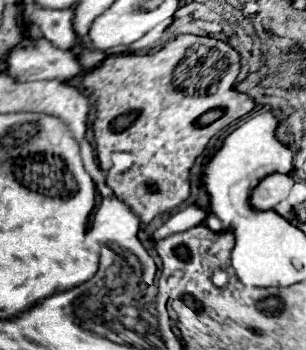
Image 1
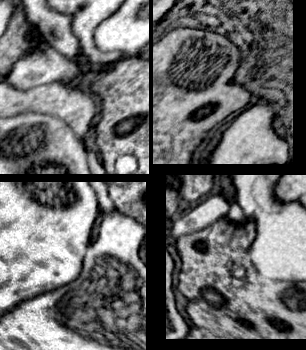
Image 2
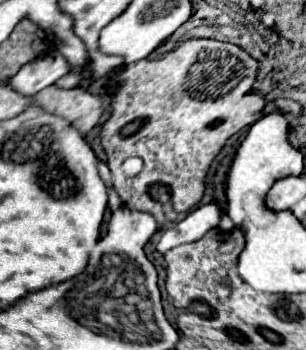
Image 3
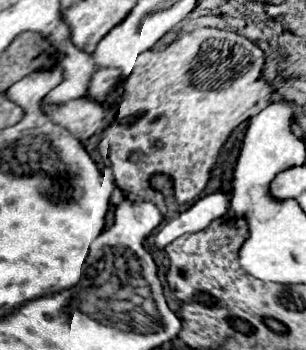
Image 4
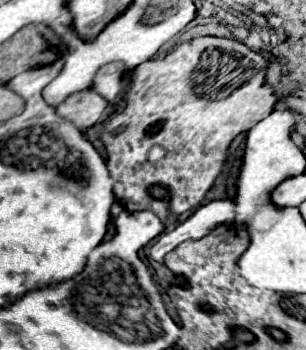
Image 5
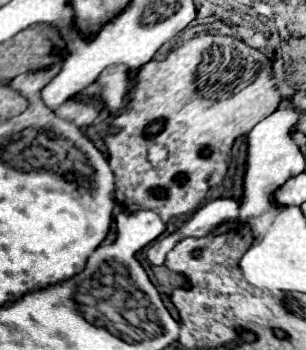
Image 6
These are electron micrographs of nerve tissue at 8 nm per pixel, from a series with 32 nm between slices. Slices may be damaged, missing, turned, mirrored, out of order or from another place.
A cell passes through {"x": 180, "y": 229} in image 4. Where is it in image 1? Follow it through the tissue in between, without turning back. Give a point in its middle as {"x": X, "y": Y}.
{"x": 188, "y": 219}

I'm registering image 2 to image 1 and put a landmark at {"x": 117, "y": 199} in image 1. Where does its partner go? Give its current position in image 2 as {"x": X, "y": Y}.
{"x": 118, "y": 210}

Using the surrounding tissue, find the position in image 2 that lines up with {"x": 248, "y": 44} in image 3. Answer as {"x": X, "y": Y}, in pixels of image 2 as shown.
{"x": 235, "y": 33}

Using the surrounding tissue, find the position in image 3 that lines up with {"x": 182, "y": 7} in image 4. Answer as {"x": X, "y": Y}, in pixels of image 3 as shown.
{"x": 180, "y": 16}

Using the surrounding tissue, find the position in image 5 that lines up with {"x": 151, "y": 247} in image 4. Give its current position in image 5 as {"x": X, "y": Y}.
{"x": 149, "y": 256}

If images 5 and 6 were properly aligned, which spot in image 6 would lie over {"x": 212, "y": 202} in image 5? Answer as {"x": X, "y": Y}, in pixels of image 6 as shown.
{"x": 212, "y": 202}

